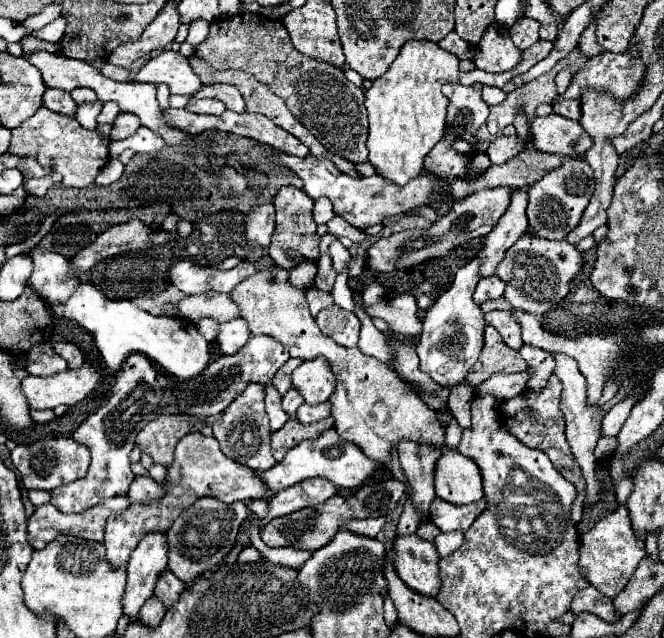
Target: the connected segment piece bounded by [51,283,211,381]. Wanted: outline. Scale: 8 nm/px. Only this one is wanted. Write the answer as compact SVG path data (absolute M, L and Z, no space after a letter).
M85 283L79 285L79 289L73 293L73 297L65 305L51 303L51 313L55 315L55 319L63 315L67 319L77 321L81 327L85 327L93 335L103 361L113 371L119 371L123 367L123 361L133 351L147 355L153 363L163 367L167 375L179 381L191 381L199 377L211 363L209 343L201 337L201 333L191 321L165 317L161 313L151 315L135 307L131 299L111 301L93 285L85 285Z

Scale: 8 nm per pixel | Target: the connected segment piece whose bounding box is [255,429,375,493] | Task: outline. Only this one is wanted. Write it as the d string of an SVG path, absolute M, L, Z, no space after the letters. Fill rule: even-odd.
M329 429L321 437L307 439L303 443L295 445L293 449L289 449L285 459L281 463L273 465L271 469L255 471L255 473L261 477L261 481L265 483L267 489L277 493L281 489L287 489L287 487L301 483L305 479L311 479L311 477L323 477L323 479L331 481L335 487L351 489L351 487L357 487L365 477L369 477L373 473L373 469L375 469L375 463L371 459L367 459L363 455L363 451L357 449L357 445L341 441L339 435L335 433L335 429Z

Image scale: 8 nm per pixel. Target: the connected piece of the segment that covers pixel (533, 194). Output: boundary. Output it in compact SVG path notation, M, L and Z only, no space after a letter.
M567 157L563 165L547 171L533 187L529 189L529 229L543 239L563 239L567 233L571 233L581 217L585 207L589 205L593 193L595 193L595 175L593 169L587 165L583 157Z

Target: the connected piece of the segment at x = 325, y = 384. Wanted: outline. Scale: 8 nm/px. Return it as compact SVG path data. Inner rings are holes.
M317 357L315 361L303 361L293 371L293 387L303 395L305 403L319 405L325 403L333 393L335 377L327 361L323 361L323 357Z

